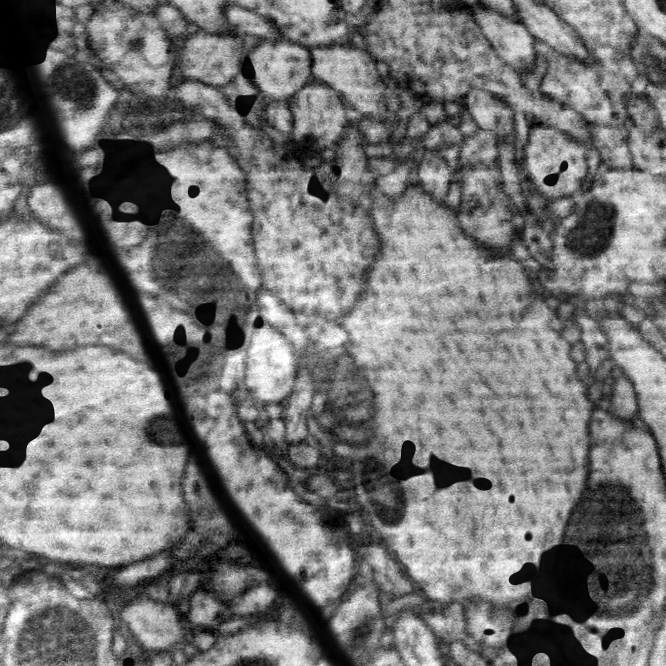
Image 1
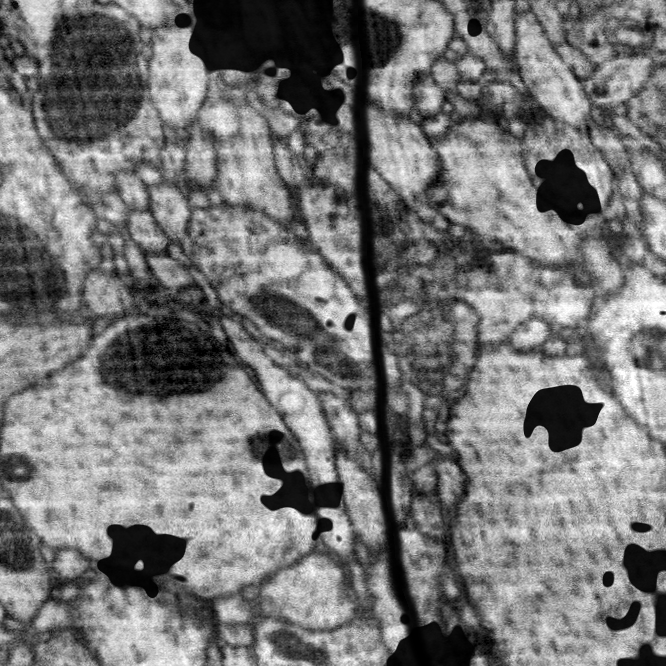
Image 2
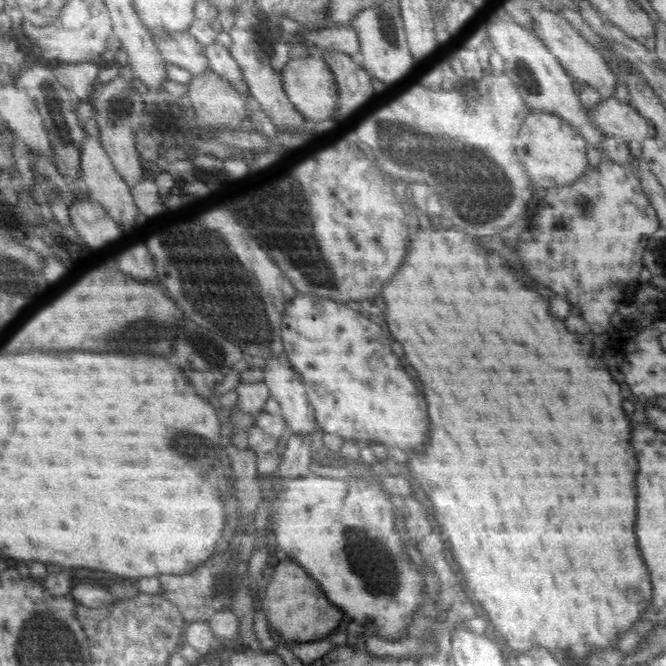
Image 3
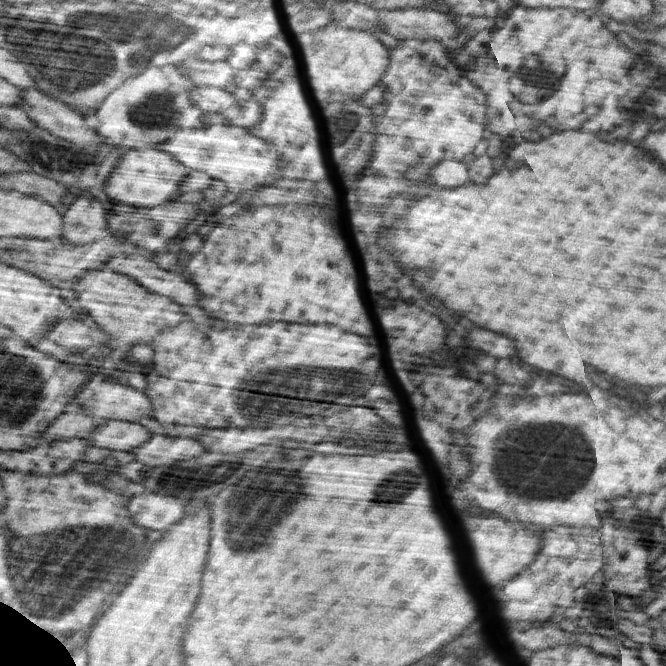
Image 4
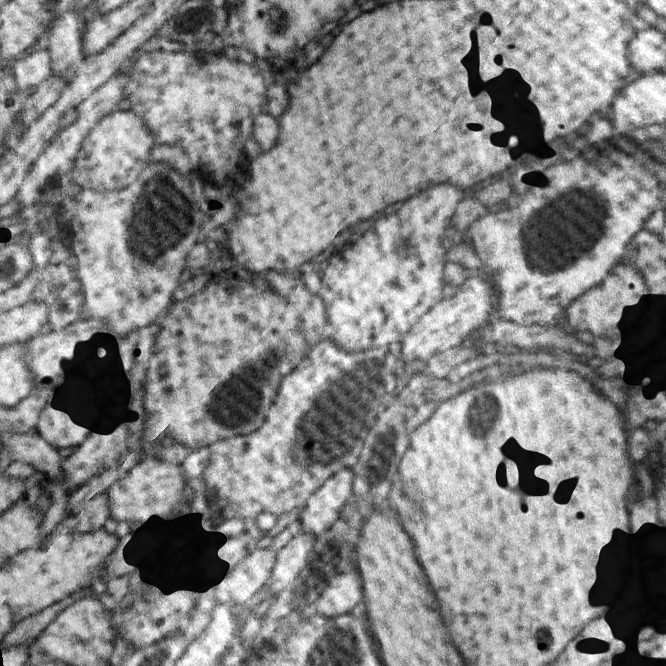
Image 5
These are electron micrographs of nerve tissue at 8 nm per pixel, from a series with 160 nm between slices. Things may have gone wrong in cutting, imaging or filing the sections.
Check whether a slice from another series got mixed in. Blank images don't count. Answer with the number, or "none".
none

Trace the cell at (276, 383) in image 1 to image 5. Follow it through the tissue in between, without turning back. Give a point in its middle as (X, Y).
(440, 328)

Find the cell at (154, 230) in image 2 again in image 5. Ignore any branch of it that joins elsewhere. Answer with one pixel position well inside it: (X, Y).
(238, 587)

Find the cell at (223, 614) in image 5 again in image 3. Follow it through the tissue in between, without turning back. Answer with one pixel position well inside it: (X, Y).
(18, 111)

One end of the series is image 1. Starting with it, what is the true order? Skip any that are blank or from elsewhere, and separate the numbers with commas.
1, 3, 5, 4, 2

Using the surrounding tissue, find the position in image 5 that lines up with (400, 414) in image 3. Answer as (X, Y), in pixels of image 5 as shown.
(414, 234)

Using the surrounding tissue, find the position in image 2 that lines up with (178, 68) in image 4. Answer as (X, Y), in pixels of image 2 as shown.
(419, 31)

